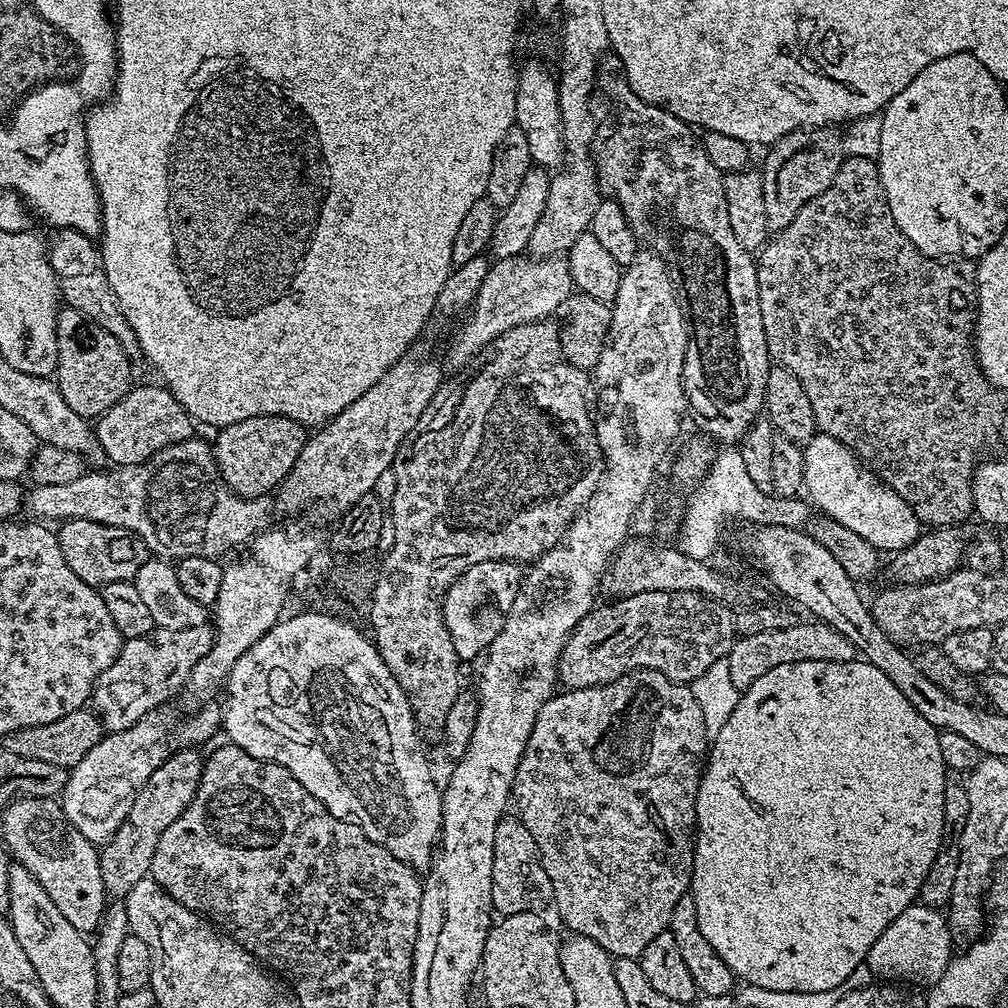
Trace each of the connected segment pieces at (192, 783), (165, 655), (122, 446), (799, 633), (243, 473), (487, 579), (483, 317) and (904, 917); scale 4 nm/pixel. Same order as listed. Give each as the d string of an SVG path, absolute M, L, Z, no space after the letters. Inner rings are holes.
M195 747L182 748L172 753L166 762L136 791L136 796L128 806L126 818L116 833L99 849L102 866L102 882L105 893L112 898L123 898L144 876L152 871L154 850L158 848L158 838L162 838L162 830L174 822L186 810L194 794L198 790L198 782L202 778L205 757L199 756Z
M211 623L190 630L166 630L153 627L142 638L124 640L118 658L96 679L90 697L91 707L104 725L105 733L126 730L148 712L155 712L185 687L191 668L210 650L213 638Z
M156 384L133 386L110 410L106 410L95 421L96 437L105 457L116 466L141 464L158 450L183 440L193 439L194 421L187 410L174 398L167 388Z
M808 622L812 624L792 623L782 630L770 630L766 634L750 634L741 636L732 645L726 657L730 666L730 678L738 689L751 686L766 670L774 670L774 666L786 666L790 662L850 662L857 659L856 647L838 630L829 624Z
M255 416L219 429L215 436L212 453L226 486L244 500L255 500L275 493L290 474L304 445L306 428L285 416Z
M491 560L471 564L455 582L445 587L440 613L444 619L444 629L450 634L450 642L454 642L454 650L460 655L461 661L468 662L476 655L479 657L487 653L494 638L498 638L502 626L506 626L510 606L514 606L521 579L522 568L519 563Z
M528 254L511 256L496 260L489 267L486 278L476 295L470 309L468 321L456 332L452 345L448 348L448 360L456 368L464 368L472 356L485 351L493 340L498 339L506 330L519 324L535 324L543 321L551 312L565 307L569 296L573 295L574 285L564 258L533 258Z
M915 904L898 914L894 922L882 932L882 937L871 946L865 964L871 970L873 977L879 981L894 984L911 984L910 982L912 982L914 984L911 985L927 988L945 973L946 966L954 954L952 943L954 940L948 929L945 915L939 909Z

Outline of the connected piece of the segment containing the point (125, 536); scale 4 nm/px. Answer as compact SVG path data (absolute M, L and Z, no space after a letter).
M66 520L59 525L56 537L62 550L62 558L82 582L103 586L110 582L135 581L138 570L150 558L146 542L122 526L106 526L89 520Z

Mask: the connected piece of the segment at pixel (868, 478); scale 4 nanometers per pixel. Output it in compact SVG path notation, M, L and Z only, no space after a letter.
M816 434L803 445L803 450L806 496L825 517L836 520L846 530L854 530L884 554L900 552L920 537L921 522L906 498L883 484L841 440Z

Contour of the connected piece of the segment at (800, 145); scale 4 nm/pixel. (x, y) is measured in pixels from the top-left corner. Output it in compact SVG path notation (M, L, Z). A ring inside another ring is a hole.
M835 127L801 128L776 140L767 149L762 167L762 194L766 202L766 222L769 229L779 230L794 222L798 210L806 206L822 190L834 182L841 162L846 158L840 145L841 133Z

